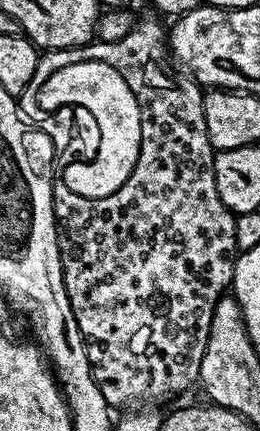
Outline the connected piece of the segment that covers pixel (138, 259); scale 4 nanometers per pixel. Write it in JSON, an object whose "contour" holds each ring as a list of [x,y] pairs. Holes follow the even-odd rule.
{"contour":[[[156,16],[144,18],[137,24],[126,37],[118,42],[104,42],[94,40],[82,46],[72,48],[43,51],[34,68],[34,75],[27,83],[25,90],[18,98],[20,112],[28,110],[28,118],[35,117],[39,111],[38,94],[42,84],[60,68],[78,64],[80,62],[100,61],[115,68],[122,75],[126,84],[135,94],[138,106],[141,110],[141,122],[144,124],[144,156],[140,156],[140,164],[136,164],[136,172],[132,172],[132,180],[124,184],[124,192],[120,192],[120,216],[92,216],[92,220],[64,220],[64,224],[56,224],[56,228],[64,228],[64,254],[60,257],[64,281],[66,282],[66,294],[72,303],[74,318],[78,322],[78,330],[84,335],[84,345],[88,351],[88,357],[92,363],[92,376],[96,379],[102,390],[102,398],[113,409],[128,410],[141,402],[156,402],[152,400],[168,400],[179,392],[187,390],[191,384],[195,385],[200,379],[200,367],[202,366],[202,354],[206,354],[206,342],[210,338],[210,322],[214,318],[214,306],[226,289],[232,283],[232,275],[236,269],[236,220],[237,217],[229,212],[227,206],[218,198],[218,186],[214,182],[214,149],[210,142],[210,134],[206,130],[206,110],[204,109],[205,89],[192,79],[191,75],[179,76],[172,68],[163,68],[156,60],[160,51],[167,49],[167,29],[163,28],[163,21]],[[68,236],[76,240],[76,244],[68,244]]]}

